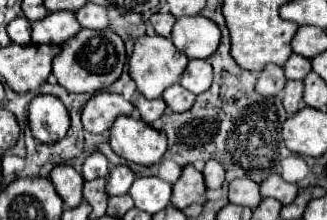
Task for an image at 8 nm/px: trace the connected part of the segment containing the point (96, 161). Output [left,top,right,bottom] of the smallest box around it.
[82,151,110,181]

